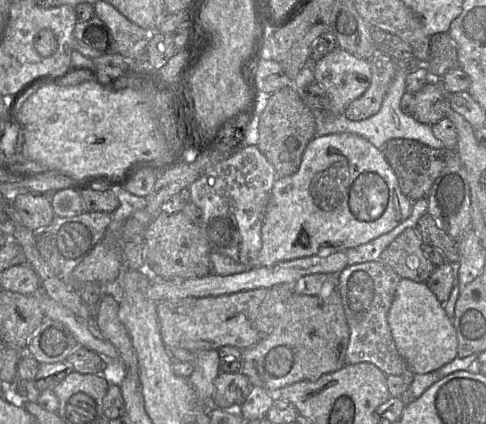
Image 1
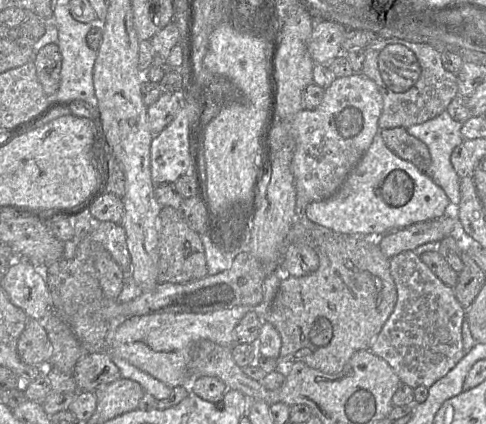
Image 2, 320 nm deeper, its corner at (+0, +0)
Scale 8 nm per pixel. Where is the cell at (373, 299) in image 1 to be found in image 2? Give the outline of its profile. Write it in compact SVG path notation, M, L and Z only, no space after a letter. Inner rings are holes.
M414 251L402 252L390 261L390 274L397 290L395 308L370 346L370 351L384 359L399 377L400 382L412 389L418 386L429 388L445 376L465 355L462 340L462 323L466 310L456 299L452 287L445 285Z

